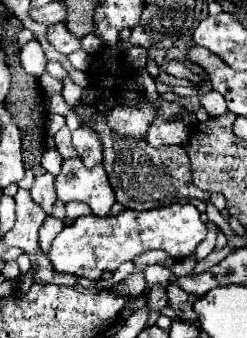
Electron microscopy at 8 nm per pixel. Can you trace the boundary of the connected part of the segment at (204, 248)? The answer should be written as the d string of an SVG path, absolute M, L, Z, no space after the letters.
M210 223L210 225L208 225L208 237L206 237L206 239L204 239L196 249L194 249L192 257L194 257L196 261L206 259L206 257L212 253L214 245L216 245L216 225L214 225L214 223Z

